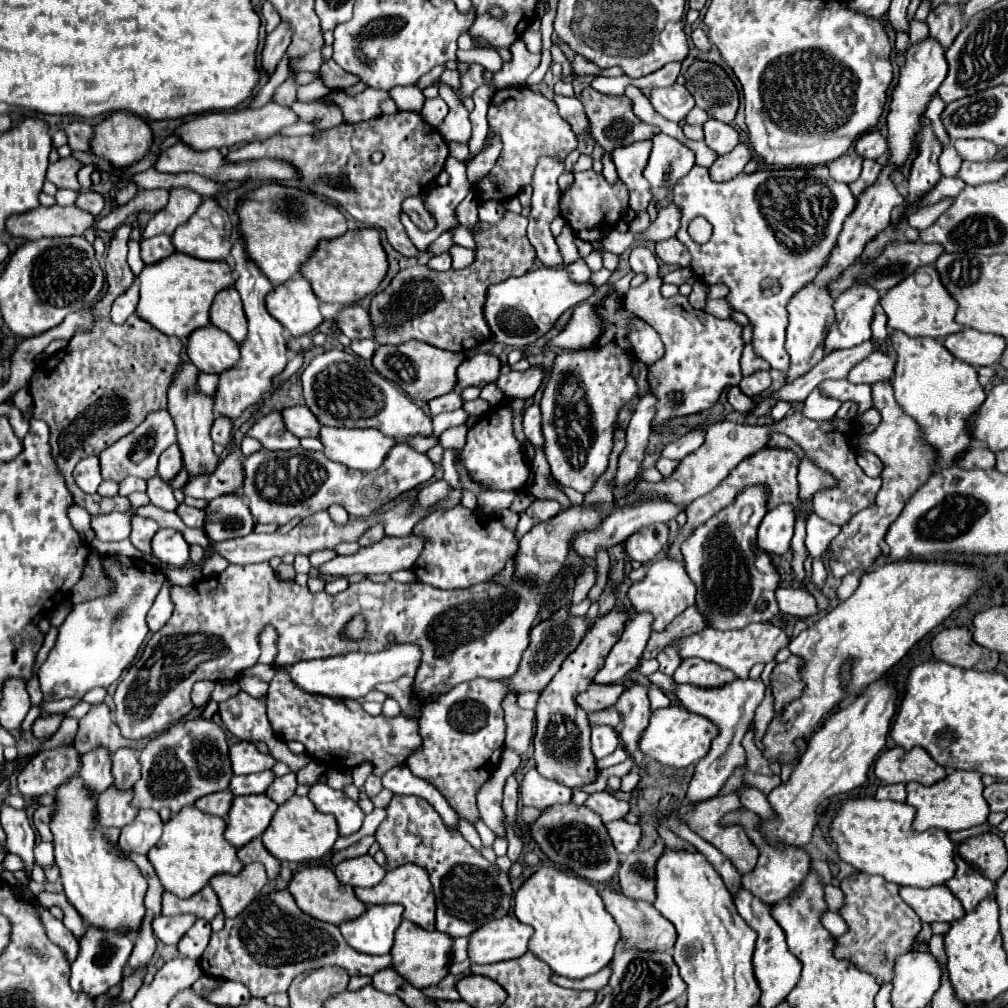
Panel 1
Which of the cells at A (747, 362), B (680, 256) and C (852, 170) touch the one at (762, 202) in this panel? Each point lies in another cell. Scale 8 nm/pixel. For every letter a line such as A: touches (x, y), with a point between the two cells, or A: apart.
A: touches (759, 356)
B: touches (686, 248)
C: touches (833, 178)

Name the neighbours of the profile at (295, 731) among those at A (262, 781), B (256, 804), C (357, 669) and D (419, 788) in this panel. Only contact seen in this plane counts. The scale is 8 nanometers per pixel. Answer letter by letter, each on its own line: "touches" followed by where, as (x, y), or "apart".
A: apart
B: apart
C: touches (316, 692)
D: touches (391, 768)

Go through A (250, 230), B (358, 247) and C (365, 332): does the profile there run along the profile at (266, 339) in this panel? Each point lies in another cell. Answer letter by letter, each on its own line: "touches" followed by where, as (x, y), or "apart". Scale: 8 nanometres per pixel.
A: touches (254, 263)
B: apart
C: apart

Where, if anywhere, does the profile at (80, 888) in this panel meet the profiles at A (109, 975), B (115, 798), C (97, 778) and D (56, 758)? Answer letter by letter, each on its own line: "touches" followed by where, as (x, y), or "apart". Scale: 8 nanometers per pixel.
A: touches (111, 930)
B: touches (95, 811)
C: touches (86, 789)
D: touches (63, 783)

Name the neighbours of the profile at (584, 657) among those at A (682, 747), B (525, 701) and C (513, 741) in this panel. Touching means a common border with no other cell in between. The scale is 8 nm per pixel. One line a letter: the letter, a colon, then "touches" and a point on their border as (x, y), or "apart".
A: apart
B: touches (538, 699)
C: touches (534, 725)

